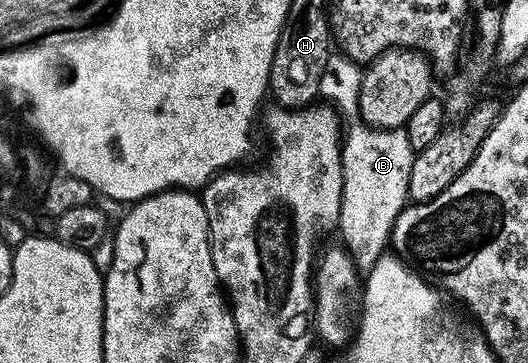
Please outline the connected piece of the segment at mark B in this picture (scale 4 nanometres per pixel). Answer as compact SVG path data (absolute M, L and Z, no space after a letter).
M332 53L320 77L319 96L334 108L344 124L341 161L342 199L341 215L337 226L338 234L340 233L342 237L340 241L343 248L352 256L359 272L367 273L373 269L379 257L385 254L395 219L407 206L408 180L409 174L412 173L412 161L416 152L412 149L411 142L408 141L407 133L403 128L374 128L363 121L359 113L362 72L361 66L345 55Z

